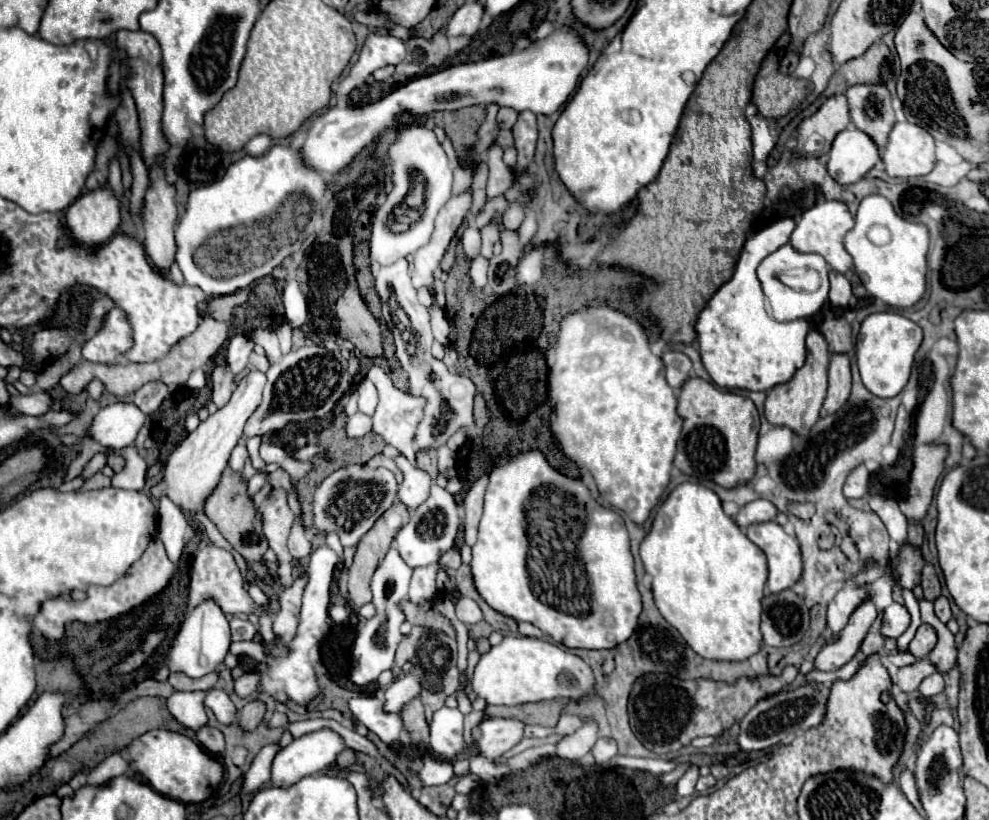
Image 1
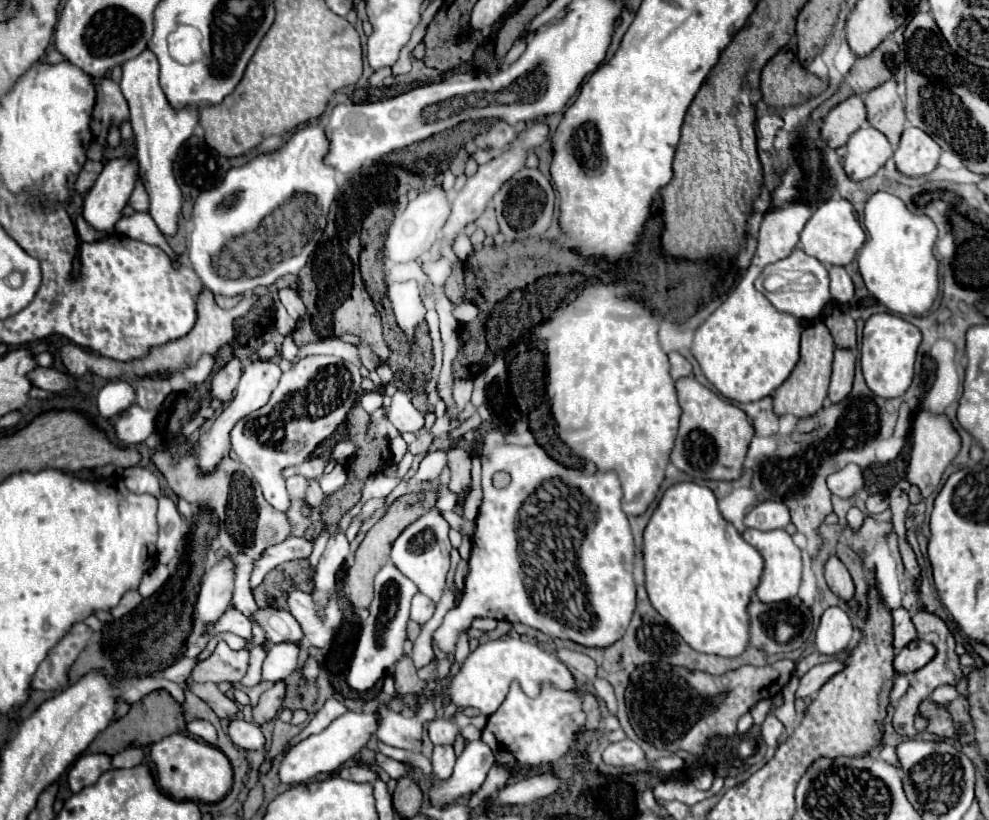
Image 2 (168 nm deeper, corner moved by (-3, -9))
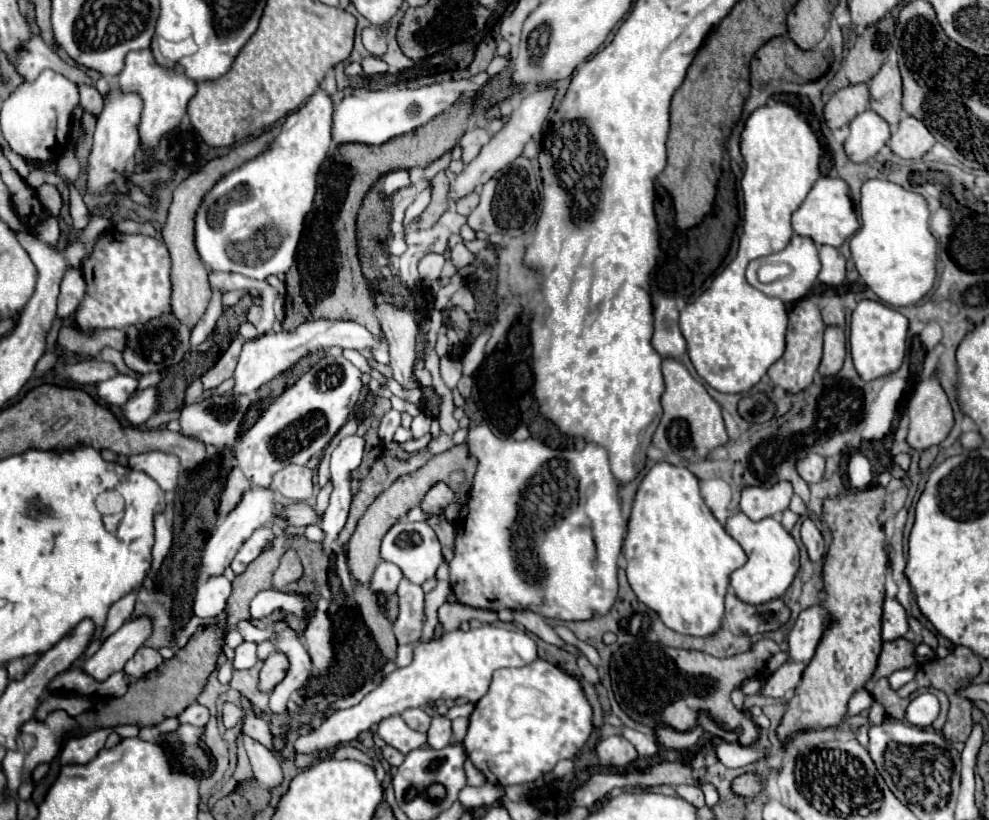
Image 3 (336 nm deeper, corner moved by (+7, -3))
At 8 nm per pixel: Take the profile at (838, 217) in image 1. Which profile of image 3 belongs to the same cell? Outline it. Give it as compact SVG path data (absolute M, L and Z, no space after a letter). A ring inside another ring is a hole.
M820 177L810 189L802 207L792 215L792 229L802 237L810 237L816 245L840 247L858 229L858 219L848 197L848 185L842 179Z

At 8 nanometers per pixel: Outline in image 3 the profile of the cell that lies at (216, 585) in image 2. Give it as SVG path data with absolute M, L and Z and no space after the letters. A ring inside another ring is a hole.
M252 487L250 491L244 493L242 501L238 503L238 507L228 513L224 519L220 519L216 531L210 535L210 539L206 541L204 549L202 549L202 563L200 563L200 575L222 575L226 567L230 567L234 555L238 553L238 549L242 547L242 543L262 525L272 523L272 507L274 507L274 493L272 489L260 489L260 487Z

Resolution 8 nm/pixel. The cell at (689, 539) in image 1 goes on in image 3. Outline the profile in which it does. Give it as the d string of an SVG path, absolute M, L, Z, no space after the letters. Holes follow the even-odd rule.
M656 463L642 479L628 523L628 535L624 541L626 575L636 597L658 613L662 623L676 633L692 637L712 637L724 623L724 597L730 585L730 575L748 561L744 549L726 533L706 507L698 479L686 467L674 467L670 463Z

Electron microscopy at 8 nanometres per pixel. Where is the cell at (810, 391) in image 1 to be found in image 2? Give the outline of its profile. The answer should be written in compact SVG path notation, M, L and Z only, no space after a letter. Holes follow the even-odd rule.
M816 321L810 327L804 327L802 331L802 341L800 341L800 361L796 363L794 371L790 377L774 391L774 411L776 415L792 413L796 417L810 417L818 409L824 407L824 399L828 395L828 383L830 383L830 373L832 373L832 355L834 355L834 341L824 325L824 321Z

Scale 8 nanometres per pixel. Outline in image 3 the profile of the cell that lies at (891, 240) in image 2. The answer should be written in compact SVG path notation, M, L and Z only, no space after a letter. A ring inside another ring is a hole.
M870 179L862 185L860 199L860 229L850 239L852 261L858 269L858 282L874 291L880 301L892 307L906 307L918 303L934 285L936 279L936 239L928 231L928 207L922 195L902 189L896 183Z

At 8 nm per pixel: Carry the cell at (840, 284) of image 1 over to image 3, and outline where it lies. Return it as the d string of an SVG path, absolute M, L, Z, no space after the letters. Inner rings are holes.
M822 245L822 247L818 247L818 255L820 255L820 263L822 263L818 281L828 287L840 287L846 279L846 259L842 257L842 253L834 247Z

